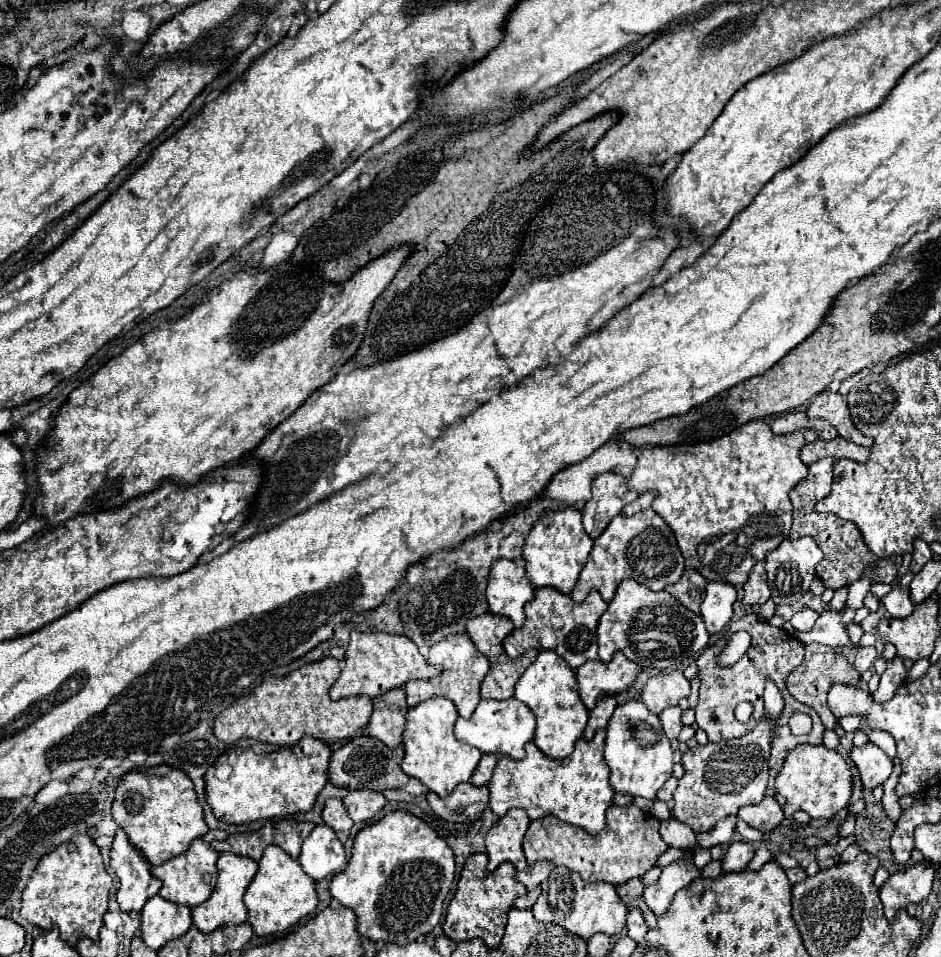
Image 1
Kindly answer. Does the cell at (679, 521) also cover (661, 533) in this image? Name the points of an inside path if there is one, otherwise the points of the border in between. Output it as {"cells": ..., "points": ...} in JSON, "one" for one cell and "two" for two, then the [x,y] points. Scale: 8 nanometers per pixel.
{"cells":"two","points":[[651,508],[666,521],[674,532],[678,547],[685,559],[685,568]]}

